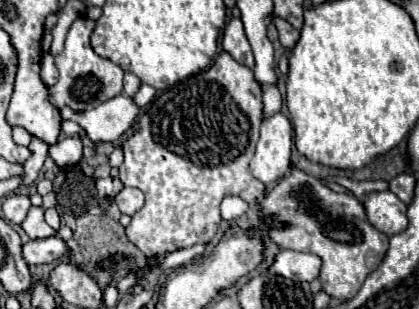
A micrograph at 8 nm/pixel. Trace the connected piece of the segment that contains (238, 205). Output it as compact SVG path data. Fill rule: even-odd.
M226 197L226 199L222 201L222 219L224 219L224 221L238 219L246 209L248 209L248 203L242 201L240 197Z

